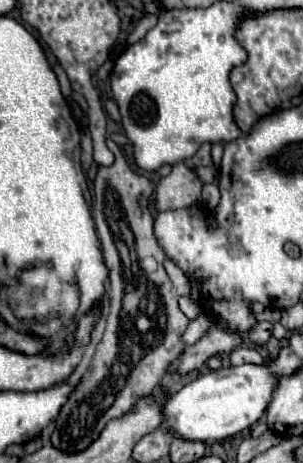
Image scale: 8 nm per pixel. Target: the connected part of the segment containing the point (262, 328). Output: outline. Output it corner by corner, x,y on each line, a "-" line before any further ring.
259,322
251,332
245,332
245,334
241,334
241,336
247,338
247,340
251,340
253,344
263,346
263,344
267,344
267,340
269,340
269,336
271,336
271,328
273,328
271,322

